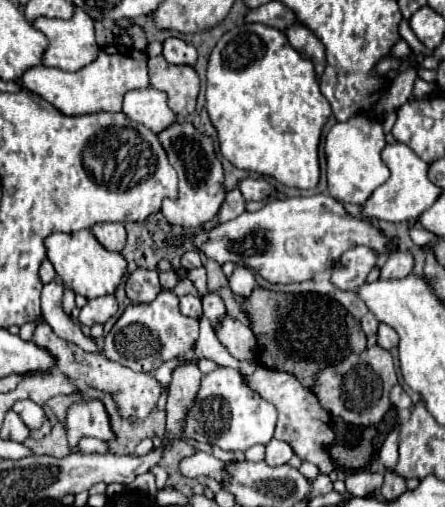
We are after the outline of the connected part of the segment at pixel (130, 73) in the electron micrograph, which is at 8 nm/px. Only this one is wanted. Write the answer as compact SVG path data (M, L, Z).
M121 44L103 46L99 50L99 56L87 64L87 68L81 68L77 72L63 72L59 68L29 68L19 80L23 88L29 92L35 92L37 96L43 96L49 104L59 108L65 116L85 116L95 112L121 112L123 94L133 88L147 88L147 54L137 48L127 48Z

